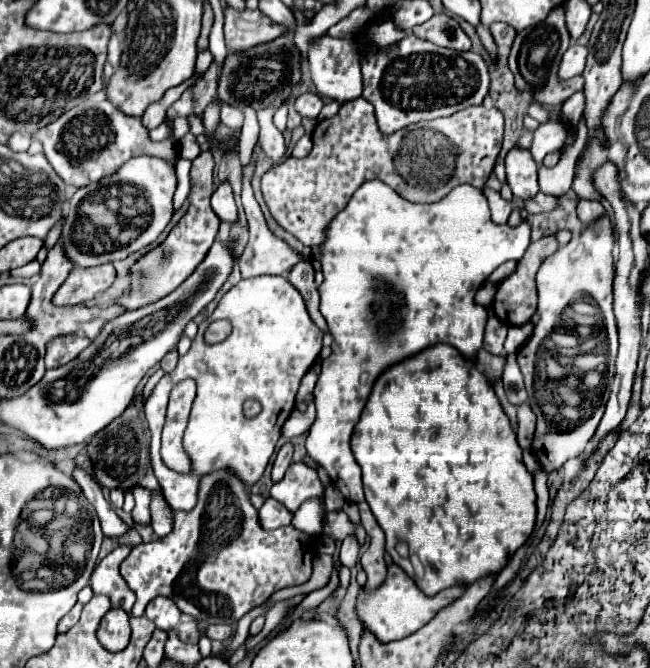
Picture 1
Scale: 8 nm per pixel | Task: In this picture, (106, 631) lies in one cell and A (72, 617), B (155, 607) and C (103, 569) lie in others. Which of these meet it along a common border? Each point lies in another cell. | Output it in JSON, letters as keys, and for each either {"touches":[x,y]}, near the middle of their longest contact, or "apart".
{"A":"apart","B":"apart","C":{"touches":[121,609]}}

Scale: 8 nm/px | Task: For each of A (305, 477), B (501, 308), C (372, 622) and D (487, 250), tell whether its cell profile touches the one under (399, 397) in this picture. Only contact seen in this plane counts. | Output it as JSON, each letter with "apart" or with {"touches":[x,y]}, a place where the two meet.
{"A":"apart","B":"apart","C":{"touches":[417,585]},"D":{"touches":[371,392]}}

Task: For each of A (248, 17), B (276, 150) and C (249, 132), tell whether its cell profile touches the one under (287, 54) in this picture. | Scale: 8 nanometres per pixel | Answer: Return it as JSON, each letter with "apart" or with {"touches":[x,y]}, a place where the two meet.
{"A":{"touches":[257,46]},"B":{"touches":[266,106]},"C":{"touches":[249,105]}}

